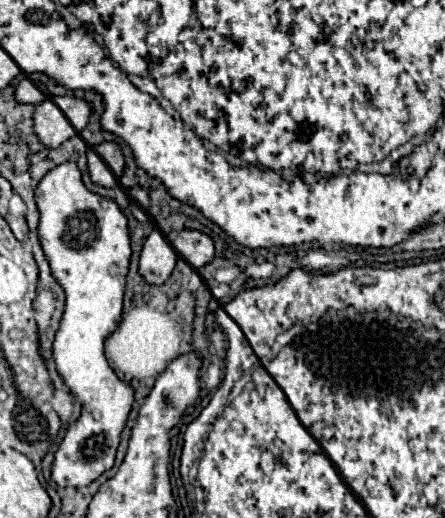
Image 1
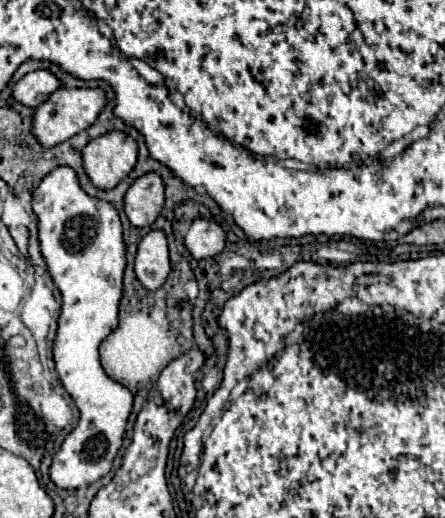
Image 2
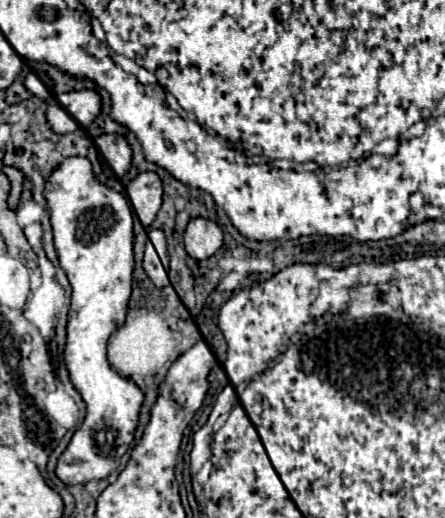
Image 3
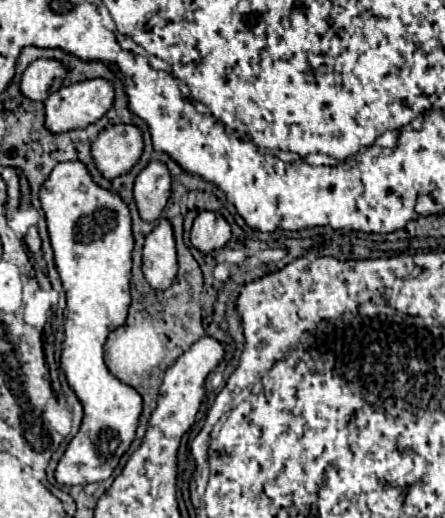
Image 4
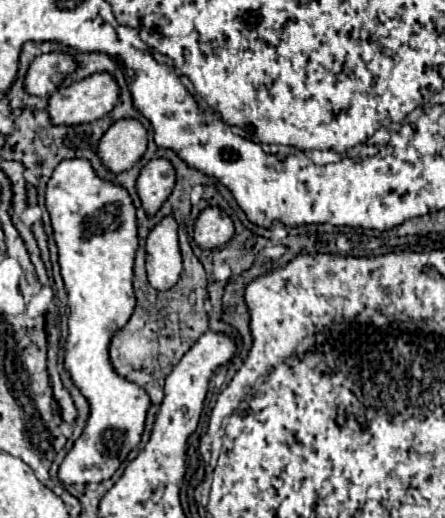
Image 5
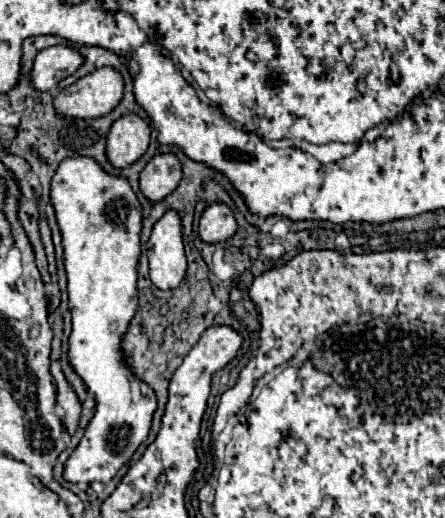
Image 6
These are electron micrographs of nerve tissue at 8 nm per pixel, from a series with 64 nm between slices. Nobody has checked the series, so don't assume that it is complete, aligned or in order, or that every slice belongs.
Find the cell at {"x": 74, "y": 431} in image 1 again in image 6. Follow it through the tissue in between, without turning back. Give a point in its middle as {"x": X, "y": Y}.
{"x": 100, "y": 217}

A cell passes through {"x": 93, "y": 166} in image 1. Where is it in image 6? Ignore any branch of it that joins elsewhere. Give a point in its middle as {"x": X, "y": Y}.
{"x": 130, "y": 137}

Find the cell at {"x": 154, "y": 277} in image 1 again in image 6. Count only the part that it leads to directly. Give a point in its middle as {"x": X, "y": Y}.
{"x": 167, "y": 257}

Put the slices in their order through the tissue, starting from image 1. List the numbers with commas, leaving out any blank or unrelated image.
1, 2, 3, 4, 5, 6

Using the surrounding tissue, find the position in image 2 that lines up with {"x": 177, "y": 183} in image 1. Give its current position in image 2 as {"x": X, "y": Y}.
{"x": 186, "y": 176}

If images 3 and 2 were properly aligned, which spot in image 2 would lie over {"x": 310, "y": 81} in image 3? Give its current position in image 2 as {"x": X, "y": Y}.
{"x": 315, "y": 77}

